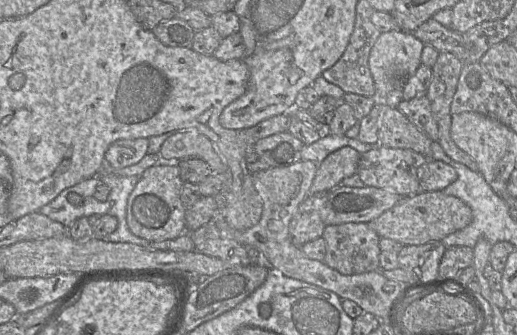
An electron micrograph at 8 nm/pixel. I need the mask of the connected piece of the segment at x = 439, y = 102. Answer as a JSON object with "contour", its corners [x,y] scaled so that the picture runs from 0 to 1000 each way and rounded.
{"contour":[[[849,155],[841,194],[834,203],[836,236],[826,269],[836,343],[847,376],[847,427],[880,484],[926,513],[923,487],[884,439],[872,409],[872,304],[884,266],[896,185],[880,164]]]}

